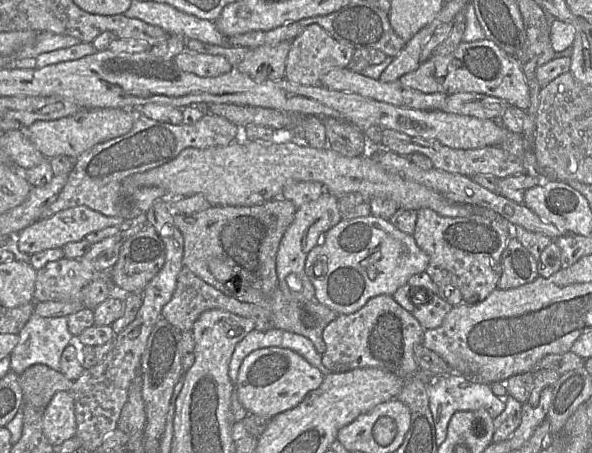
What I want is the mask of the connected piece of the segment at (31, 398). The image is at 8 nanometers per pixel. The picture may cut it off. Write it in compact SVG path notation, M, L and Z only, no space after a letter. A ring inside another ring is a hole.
M35 364L19 375L19 383L24 403L44 410L51 398L61 391L70 391L73 381L67 379L60 370L44 364Z

